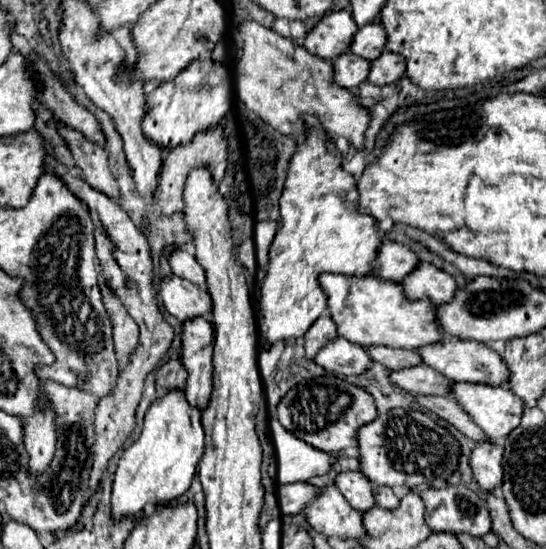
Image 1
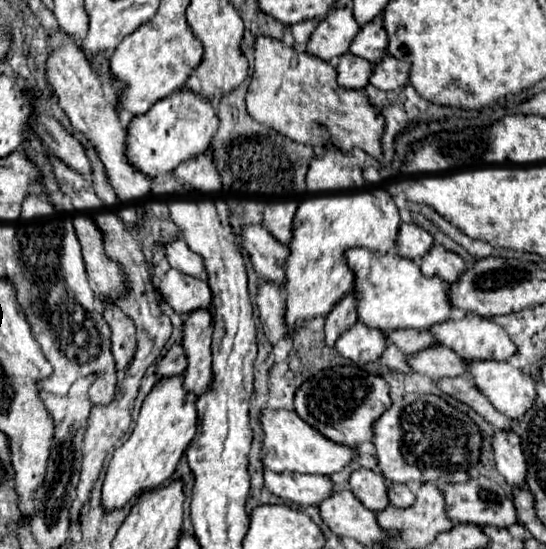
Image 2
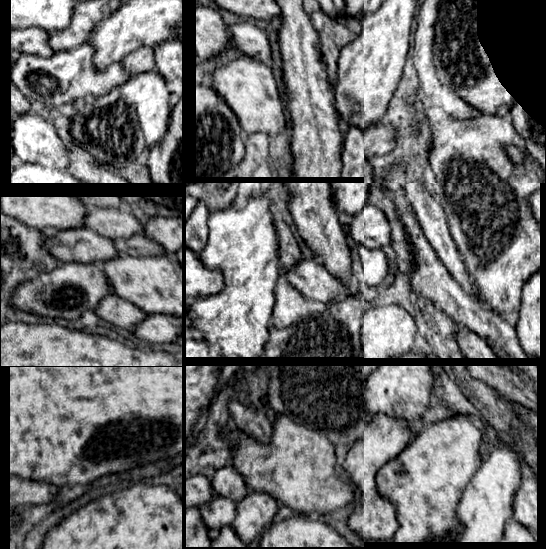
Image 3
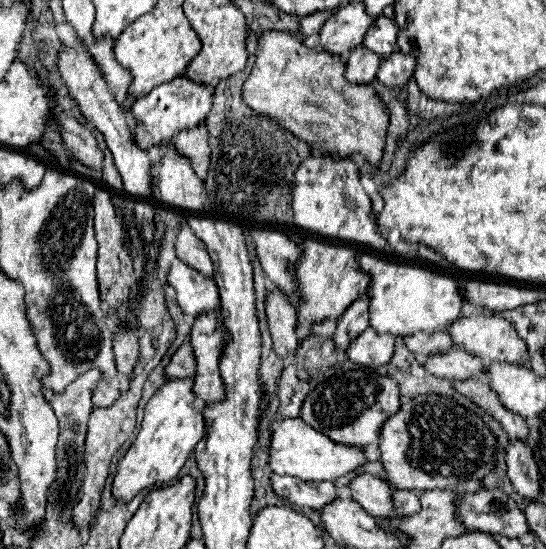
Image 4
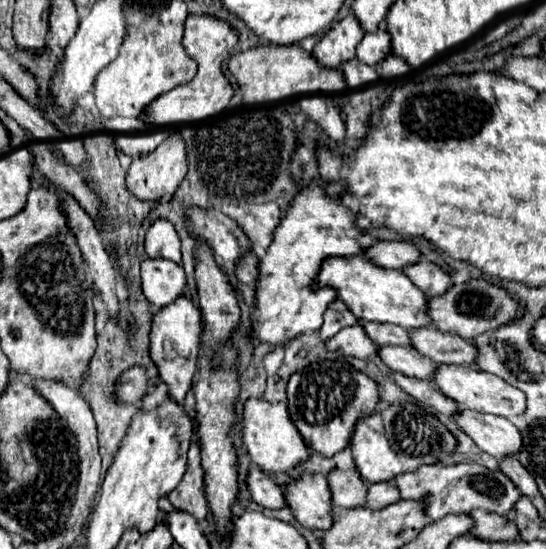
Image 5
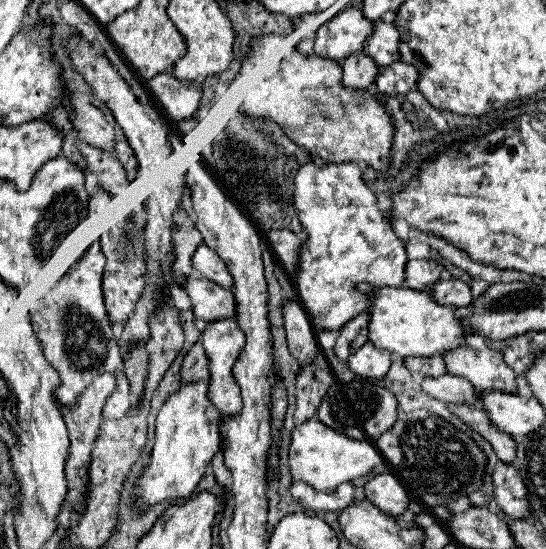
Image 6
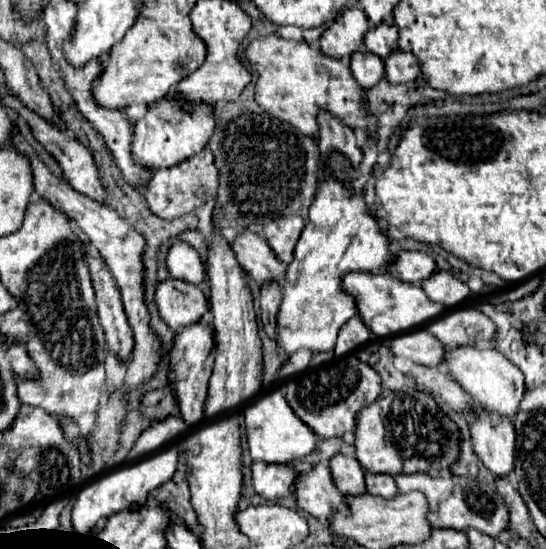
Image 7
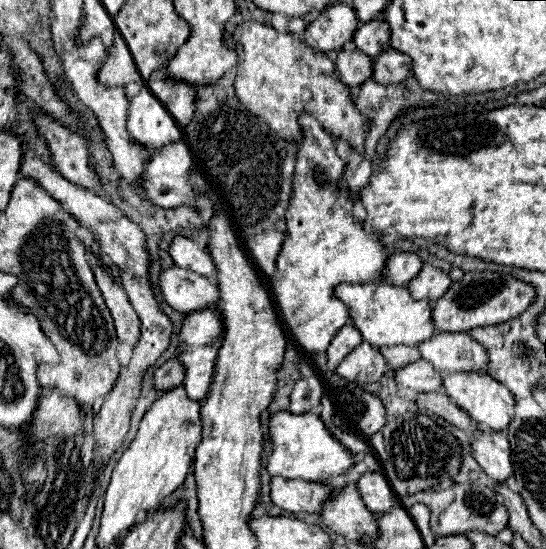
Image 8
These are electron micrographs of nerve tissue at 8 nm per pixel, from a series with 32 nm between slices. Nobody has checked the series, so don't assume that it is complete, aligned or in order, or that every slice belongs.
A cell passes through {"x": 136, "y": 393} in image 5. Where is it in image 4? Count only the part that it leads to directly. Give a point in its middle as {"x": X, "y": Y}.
{"x": 183, "y": 366}

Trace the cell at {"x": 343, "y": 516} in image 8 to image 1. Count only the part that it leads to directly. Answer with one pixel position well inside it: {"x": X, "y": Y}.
{"x": 332, "y": 516}

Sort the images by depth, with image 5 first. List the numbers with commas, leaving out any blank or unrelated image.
5, 3, 7, 8, 1, 2, 4, 6

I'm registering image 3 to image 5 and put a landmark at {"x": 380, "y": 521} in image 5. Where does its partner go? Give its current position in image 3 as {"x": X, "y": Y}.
{"x": 140, "y": 34}

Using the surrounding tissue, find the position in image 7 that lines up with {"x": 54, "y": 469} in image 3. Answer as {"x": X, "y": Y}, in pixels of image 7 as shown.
{"x": 534, "y": 128}

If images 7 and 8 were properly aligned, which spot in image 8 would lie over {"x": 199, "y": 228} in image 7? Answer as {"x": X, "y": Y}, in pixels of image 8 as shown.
{"x": 201, "y": 221}

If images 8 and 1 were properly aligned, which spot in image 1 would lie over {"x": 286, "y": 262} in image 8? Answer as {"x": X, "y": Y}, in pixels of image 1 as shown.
{"x": 276, "y": 250}

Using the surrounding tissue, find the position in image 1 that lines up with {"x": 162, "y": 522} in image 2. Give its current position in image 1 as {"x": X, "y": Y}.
{"x": 177, "y": 536}

